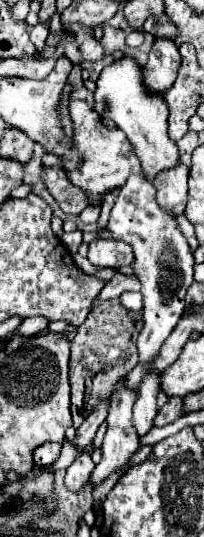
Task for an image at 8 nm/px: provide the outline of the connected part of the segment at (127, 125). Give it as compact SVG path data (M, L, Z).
M123 57L101 71L95 91L95 111L101 117L113 119L115 125L127 135L149 181L153 181L157 173L179 163L179 149L167 135L165 101L161 95L147 95L145 87L141 87L141 67L133 61L133 57Z

